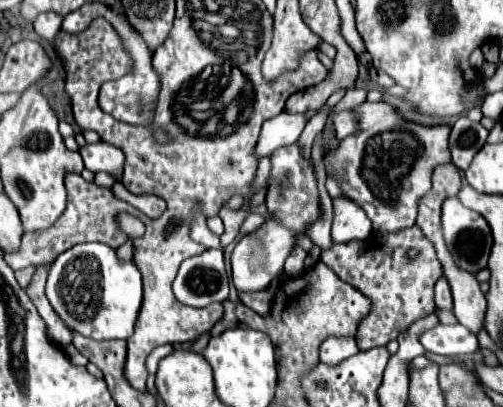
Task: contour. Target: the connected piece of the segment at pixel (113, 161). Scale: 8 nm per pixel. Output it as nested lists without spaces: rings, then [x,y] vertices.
[[[97,142],[97,144],[85,144],[79,148],[85,168],[89,168],[91,172],[109,172],[113,174],[117,180],[121,178],[123,172],[123,152],[117,150],[115,146],[107,144],[107,142]]]

